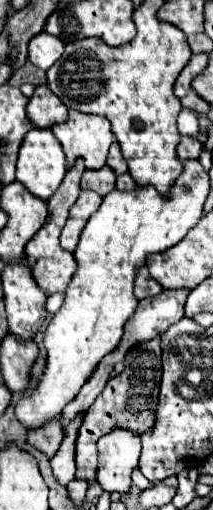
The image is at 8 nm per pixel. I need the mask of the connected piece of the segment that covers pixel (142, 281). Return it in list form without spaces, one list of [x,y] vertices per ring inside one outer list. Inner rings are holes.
[[[144,265],[140,271],[138,271],[138,277],[134,281],[134,295],[136,299],[144,299],[144,297],[154,297],[162,291],[162,287],[158,283],[154,283],[154,279],[150,277],[148,273],[148,267]]]

